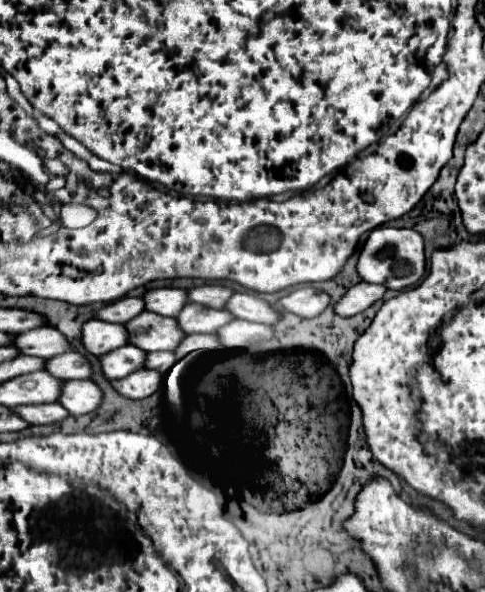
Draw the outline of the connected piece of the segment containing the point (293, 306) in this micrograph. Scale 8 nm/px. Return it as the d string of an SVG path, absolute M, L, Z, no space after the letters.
M303 287L281 297L279 305L283 311L295 313L299 317L317 317L329 305L329 295L315 291L313 287Z

